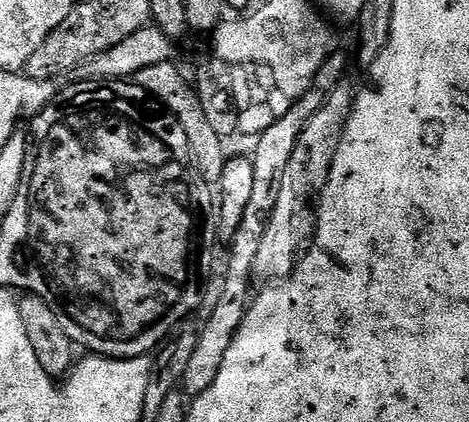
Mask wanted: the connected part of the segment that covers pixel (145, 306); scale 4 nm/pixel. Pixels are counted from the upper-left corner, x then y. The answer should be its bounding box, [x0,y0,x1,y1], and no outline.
[19,78,217,360]

